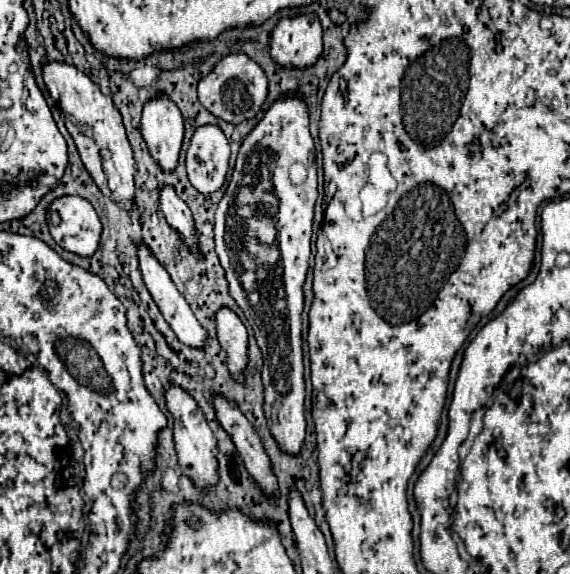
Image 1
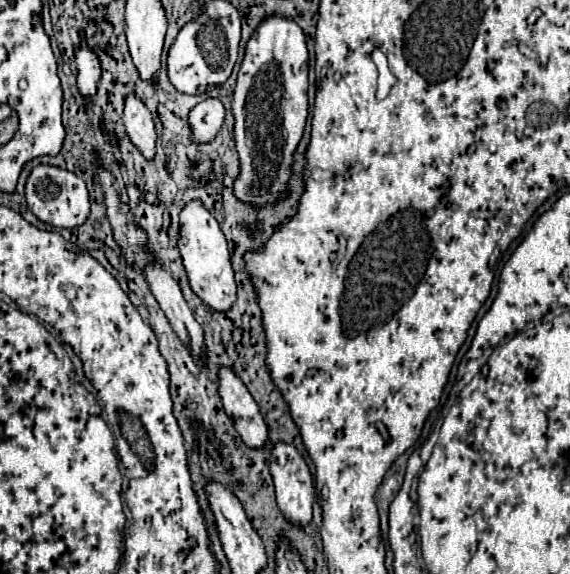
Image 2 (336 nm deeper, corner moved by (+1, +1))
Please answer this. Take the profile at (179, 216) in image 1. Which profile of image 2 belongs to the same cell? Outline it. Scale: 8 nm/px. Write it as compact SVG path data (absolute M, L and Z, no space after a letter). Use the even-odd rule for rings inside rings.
M135 93L125 97L123 125L125 125L127 135L133 141L133 145L145 157L153 157L155 155L155 141L157 141L153 117L151 117L151 111L143 105L143 101Z

